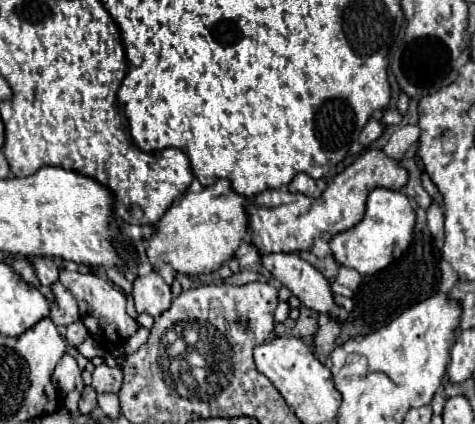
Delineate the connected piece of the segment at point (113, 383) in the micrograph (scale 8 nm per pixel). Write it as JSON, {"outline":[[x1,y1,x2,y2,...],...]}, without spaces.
{"outline":[[101,364,95,368,93,372,93,382,91,386,101,394,101,392,119,392,121,388,121,382,123,382,123,374,121,374,121,368,115,366,107,366,107,364]]}

